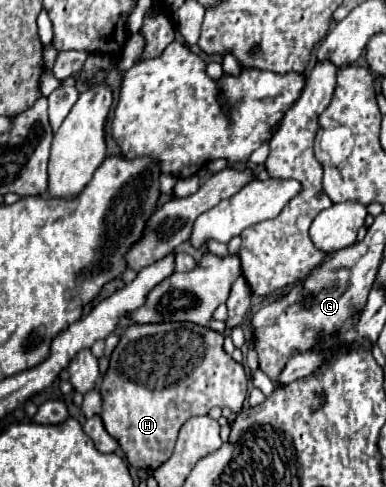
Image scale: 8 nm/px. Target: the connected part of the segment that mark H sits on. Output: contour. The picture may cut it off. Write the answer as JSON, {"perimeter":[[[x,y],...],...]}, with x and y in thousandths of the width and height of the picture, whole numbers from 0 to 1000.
{"perimeter":[[[376,663],[339,667],[313,688],[308,708],[293,717],[282,758],[262,782],[267,844],[262,860],[288,897],[298,897],[324,926],[329,947],[350,963],[407,963],[422,955],[453,918],[469,873],[500,852],[536,852],[547,836],[593,836],[624,844],[640,811],[640,770],[624,745],[609,745],[578,717],[578,688],[505,663]]]}

